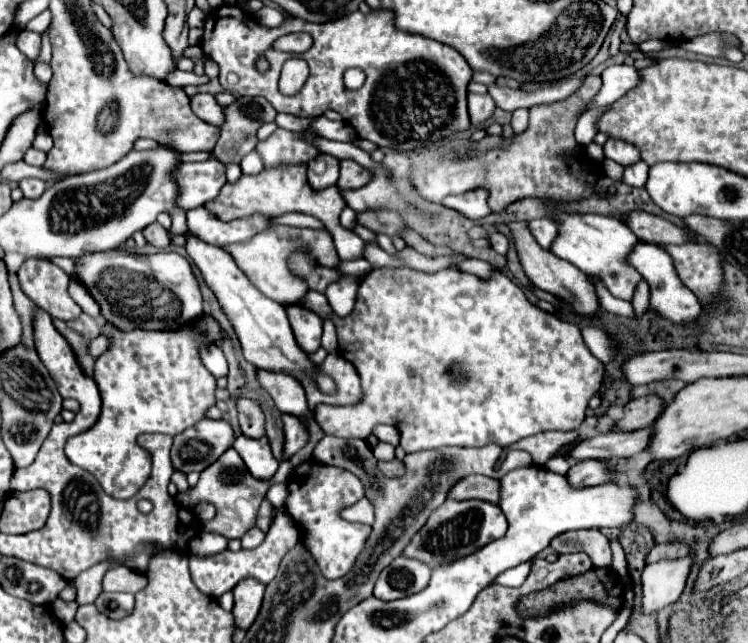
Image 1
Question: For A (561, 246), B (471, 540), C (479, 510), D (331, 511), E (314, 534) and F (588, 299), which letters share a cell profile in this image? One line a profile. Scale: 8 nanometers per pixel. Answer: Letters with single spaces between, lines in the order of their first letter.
A
B C
D E
F

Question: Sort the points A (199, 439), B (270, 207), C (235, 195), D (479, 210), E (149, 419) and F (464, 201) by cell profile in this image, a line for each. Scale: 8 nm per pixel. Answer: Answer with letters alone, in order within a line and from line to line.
A
B C
D F
E

